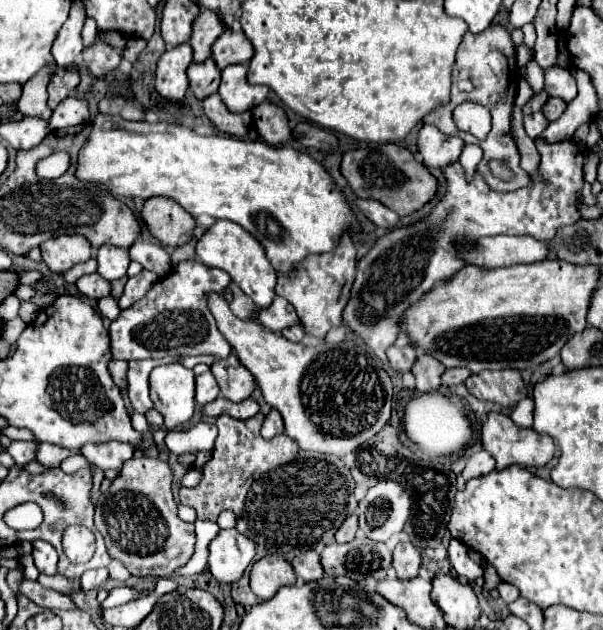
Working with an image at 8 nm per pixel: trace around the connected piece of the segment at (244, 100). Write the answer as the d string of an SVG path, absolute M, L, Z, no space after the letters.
M229 65L221 71L219 95L221 95L221 101L233 113L249 111L257 103L263 103L269 93L269 87L265 85L247 83L245 75L247 75L247 65Z

